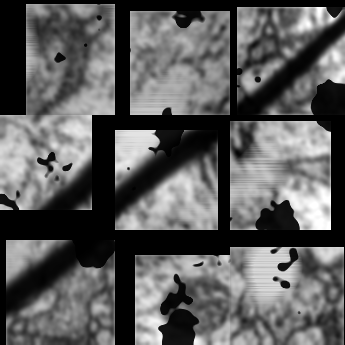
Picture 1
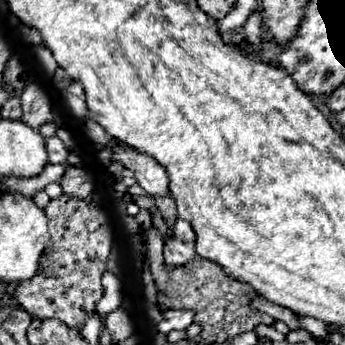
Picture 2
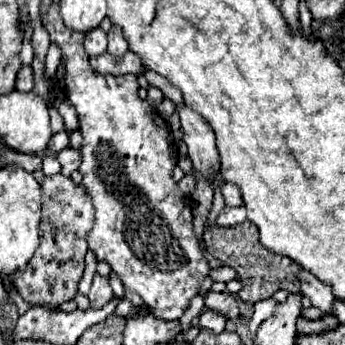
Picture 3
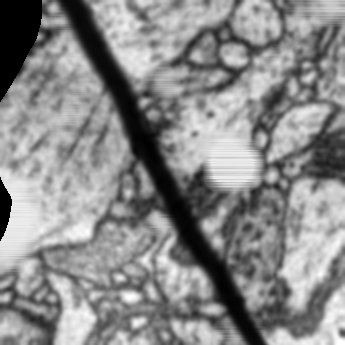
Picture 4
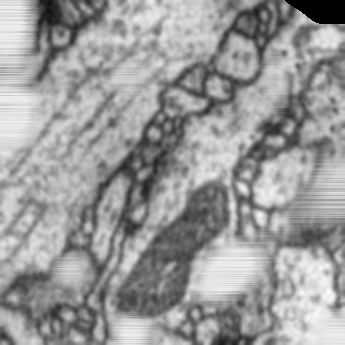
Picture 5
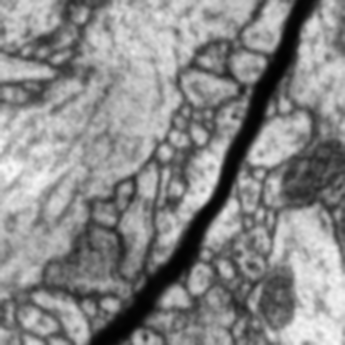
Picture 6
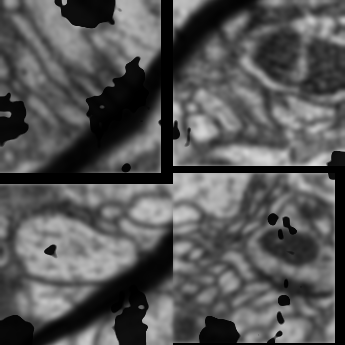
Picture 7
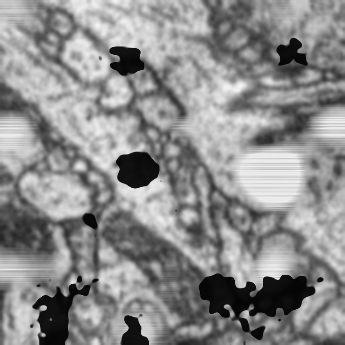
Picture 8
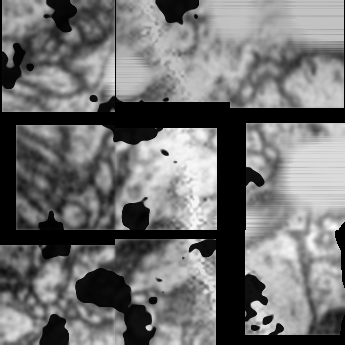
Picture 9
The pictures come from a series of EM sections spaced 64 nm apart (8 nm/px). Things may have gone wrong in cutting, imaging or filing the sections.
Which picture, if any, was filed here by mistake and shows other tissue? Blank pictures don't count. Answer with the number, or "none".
7

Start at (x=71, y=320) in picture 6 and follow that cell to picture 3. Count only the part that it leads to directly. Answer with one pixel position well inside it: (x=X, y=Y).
(x=276, y=339)

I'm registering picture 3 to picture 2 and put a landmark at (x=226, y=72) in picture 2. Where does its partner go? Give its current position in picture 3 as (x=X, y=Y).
(x=273, y=33)

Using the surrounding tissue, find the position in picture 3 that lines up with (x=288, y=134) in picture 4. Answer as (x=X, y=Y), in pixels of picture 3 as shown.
(x=36, y=134)

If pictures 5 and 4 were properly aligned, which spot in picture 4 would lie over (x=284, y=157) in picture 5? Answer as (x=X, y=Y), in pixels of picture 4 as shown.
(x=288, y=119)

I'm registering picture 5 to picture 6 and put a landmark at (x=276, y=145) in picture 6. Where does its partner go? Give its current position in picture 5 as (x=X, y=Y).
(x=275, y=188)

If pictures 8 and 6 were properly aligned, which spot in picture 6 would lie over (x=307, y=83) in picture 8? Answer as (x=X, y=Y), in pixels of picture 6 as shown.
(x=43, y=61)

